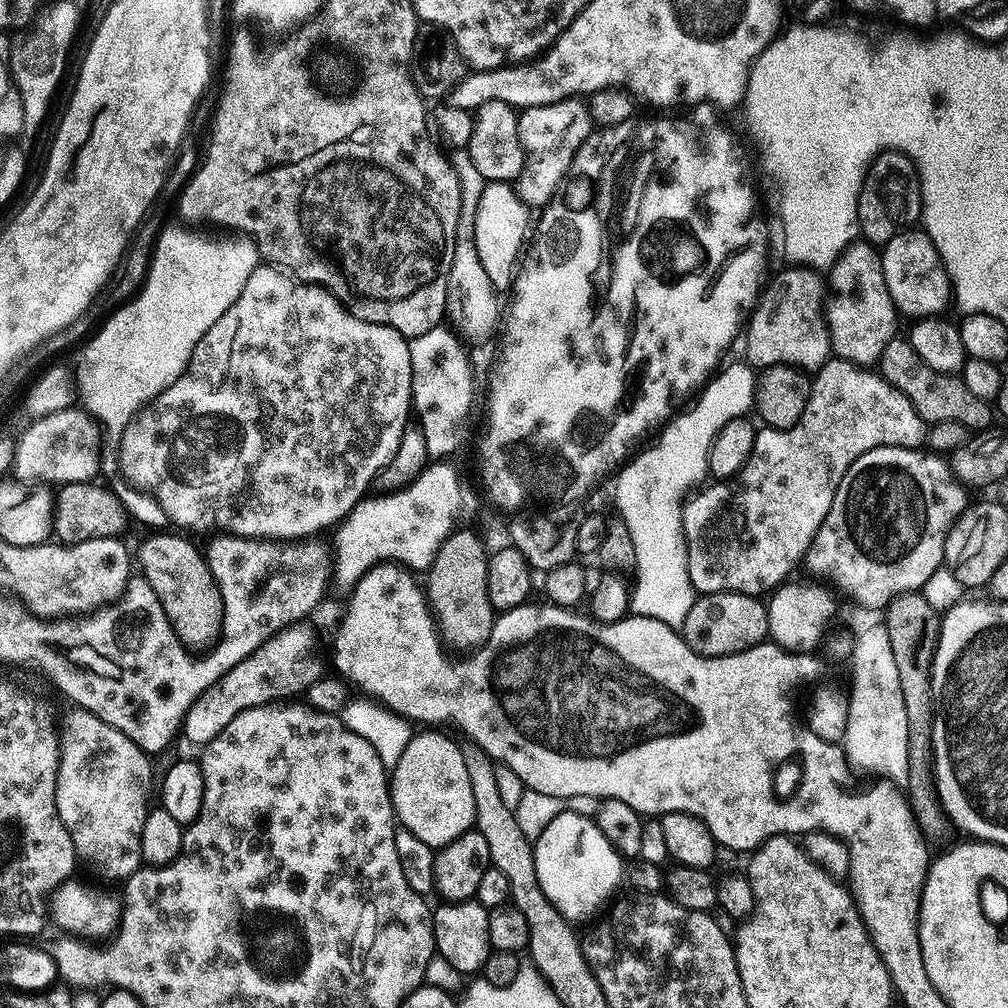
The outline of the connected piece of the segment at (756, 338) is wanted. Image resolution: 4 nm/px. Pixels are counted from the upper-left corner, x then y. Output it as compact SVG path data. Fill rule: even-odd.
M788 266L785 272L778 273L771 280L772 277L746 324L748 341L744 348L748 351L747 363L756 370L788 364L805 373L815 373L833 355L826 319L825 277L814 268Z

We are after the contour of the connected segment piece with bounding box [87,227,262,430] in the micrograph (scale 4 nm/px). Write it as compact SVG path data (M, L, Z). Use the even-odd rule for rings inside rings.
M165 227L161 231L152 249L151 264L143 287L116 308L87 341L88 352L92 355L87 407L99 421L105 425L108 423L115 430L129 424L141 408L150 404L155 396L186 371L196 344L204 337L206 330L210 330L210 326L214 326L214 322L218 322L218 318L234 306L238 294L242 294L242 286L246 286L246 278L250 278L253 270L262 263L255 239L244 234L236 235L240 236L233 240L184 240L184 232L180 228Z

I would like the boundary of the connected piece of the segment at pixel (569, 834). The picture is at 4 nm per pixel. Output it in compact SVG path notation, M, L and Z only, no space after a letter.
M567 811L558 814L536 841L532 849L538 886L550 902L570 922L592 916L604 903L613 899L612 891L619 886L626 864L612 843L598 830L595 819Z

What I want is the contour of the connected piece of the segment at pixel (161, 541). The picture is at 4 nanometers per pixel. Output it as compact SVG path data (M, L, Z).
M165 530L157 531L144 545L140 548L140 560L138 556L138 564L142 569L144 579L150 582L150 586L154 590L154 594L158 594L158 598L162 602L162 610L166 610L166 618L170 622L170 626L174 626L174 630L178 634L178 638L189 650L208 650L215 645L220 638L220 633L224 631L224 603L222 602L222 594L218 582L214 578L214 574L210 570L205 553L200 552L187 540L187 535L176 534L180 536L171 536Z

